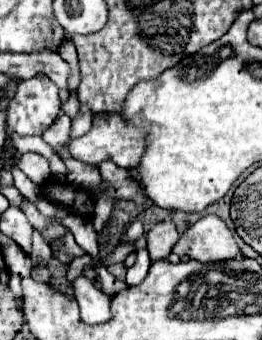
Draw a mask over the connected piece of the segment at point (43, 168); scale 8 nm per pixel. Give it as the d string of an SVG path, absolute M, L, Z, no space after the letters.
M35 152L23 154L18 160L18 167L37 185L41 185L49 177L49 161Z

